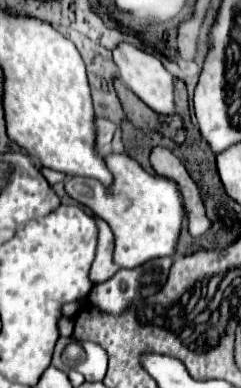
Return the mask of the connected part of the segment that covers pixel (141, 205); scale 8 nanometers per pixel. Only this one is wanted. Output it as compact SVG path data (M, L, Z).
M110 153L104 157L104 163L112 171L112 185L104 187L96 179L68 177L64 183L66 193L88 207L96 217L104 219L114 233L114 255L116 265L132 269L156 257L174 255L180 225L184 221L182 195L174 181L158 175L146 173L132 157L126 153Z

